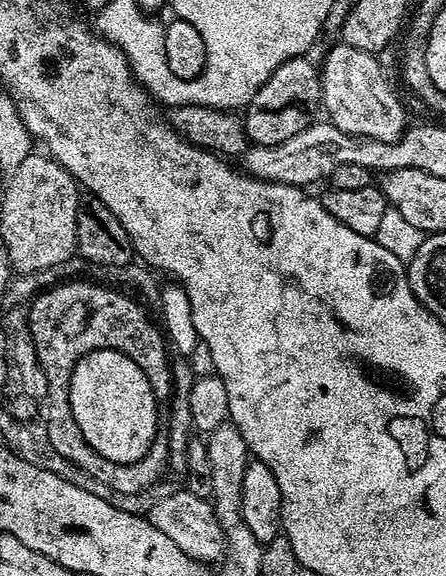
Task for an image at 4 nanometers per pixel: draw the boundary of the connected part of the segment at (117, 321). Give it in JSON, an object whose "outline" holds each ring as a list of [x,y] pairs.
{"outline":[[[76,278],[71,282],[57,284],[40,293],[27,305],[30,334],[33,336],[42,384],[44,380],[42,431],[58,454],[62,454],[63,458],[79,469],[86,470],[96,481],[119,493],[141,493],[165,479],[169,471],[167,431],[157,431],[150,450],[138,462],[119,464],[102,458],[102,454],[98,454],[98,450],[94,450],[90,442],[82,438],[82,430],[76,428],[72,407],[68,404],[70,378],[74,374],[74,366],[86,354],[103,348],[118,350],[144,371],[152,383],[157,401],[168,402],[173,395],[170,352],[161,329],[156,324],[152,325],[151,318],[140,309],[143,307],[133,297],[115,287],[100,282],[87,284],[86,281],[84,278]]]}

